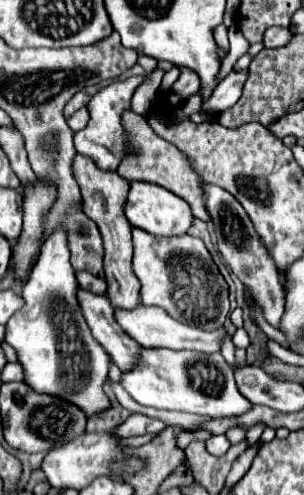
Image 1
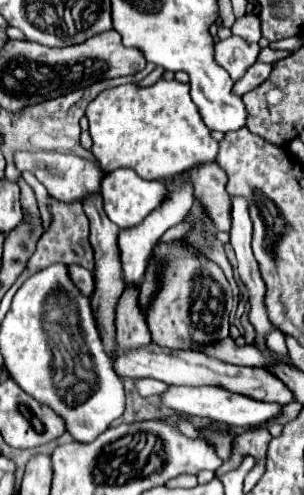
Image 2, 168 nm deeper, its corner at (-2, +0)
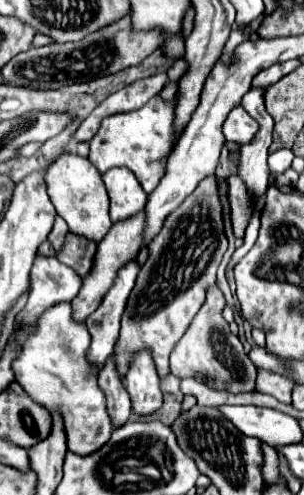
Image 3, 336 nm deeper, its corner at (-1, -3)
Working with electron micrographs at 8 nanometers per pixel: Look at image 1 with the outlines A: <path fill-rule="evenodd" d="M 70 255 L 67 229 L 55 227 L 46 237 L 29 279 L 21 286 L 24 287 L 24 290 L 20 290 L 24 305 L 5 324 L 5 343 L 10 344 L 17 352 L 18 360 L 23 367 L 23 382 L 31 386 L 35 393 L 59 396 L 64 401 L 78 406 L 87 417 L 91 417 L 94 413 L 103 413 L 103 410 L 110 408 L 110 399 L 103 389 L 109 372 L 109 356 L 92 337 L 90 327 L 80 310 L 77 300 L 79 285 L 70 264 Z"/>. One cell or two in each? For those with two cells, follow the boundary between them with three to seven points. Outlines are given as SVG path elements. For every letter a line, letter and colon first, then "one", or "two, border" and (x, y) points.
A: one

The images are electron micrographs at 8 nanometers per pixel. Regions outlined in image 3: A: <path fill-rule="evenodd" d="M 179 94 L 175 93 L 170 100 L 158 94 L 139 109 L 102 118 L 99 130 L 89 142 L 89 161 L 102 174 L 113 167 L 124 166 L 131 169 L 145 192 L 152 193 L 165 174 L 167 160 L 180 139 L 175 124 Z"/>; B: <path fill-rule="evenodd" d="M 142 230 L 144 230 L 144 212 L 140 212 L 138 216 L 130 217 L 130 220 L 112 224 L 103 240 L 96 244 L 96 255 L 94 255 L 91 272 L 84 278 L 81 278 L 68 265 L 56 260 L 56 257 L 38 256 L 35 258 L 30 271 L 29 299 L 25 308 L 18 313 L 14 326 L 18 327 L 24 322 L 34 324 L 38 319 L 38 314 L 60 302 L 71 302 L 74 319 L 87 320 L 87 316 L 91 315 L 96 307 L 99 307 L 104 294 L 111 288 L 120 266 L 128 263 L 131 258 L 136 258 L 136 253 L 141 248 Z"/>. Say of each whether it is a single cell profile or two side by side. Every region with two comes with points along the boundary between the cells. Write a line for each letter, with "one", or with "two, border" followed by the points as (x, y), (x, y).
A: one
B: two, border (83, 278), (82, 286), (77, 295), (70, 301)

